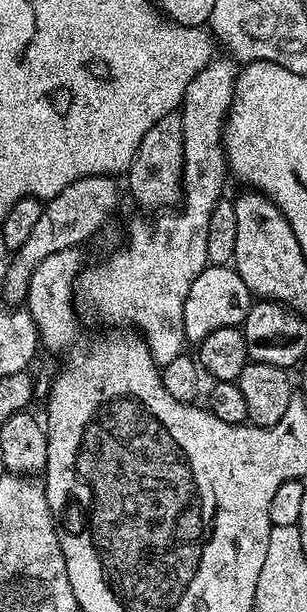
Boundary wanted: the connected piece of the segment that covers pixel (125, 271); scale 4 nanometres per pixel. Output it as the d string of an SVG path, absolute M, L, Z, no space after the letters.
M215 57L203 69L199 71L191 81L191 85L187 85L184 100L179 108L181 112L181 120L183 121L183 169L181 170L181 193L179 206L176 209L166 210L158 217L154 223L148 223L145 219L137 219L129 227L129 240L122 245L118 251L113 251L109 255L109 259L101 259L94 267L86 266L81 274L77 276L75 284L75 295L81 303L98 319L101 323L106 323L109 327L117 327L113 329L132 329L136 334L145 340L145 344L149 347L151 357L157 362L158 368L165 367L167 361L175 361L175 357L179 357L186 350L187 340L185 338L185 330L183 329L183 305L187 301L187 293L191 293L191 285L195 285L195 277L199 277L199 273L203 273L203 269L209 263L207 257L207 221L211 221L211 209L215 209L215 205L223 197L221 191L225 187L225 175L227 179L227 164L225 162L225 116L229 113L229 106L233 103L233 86L237 83L238 64L232 58L221 59Z

